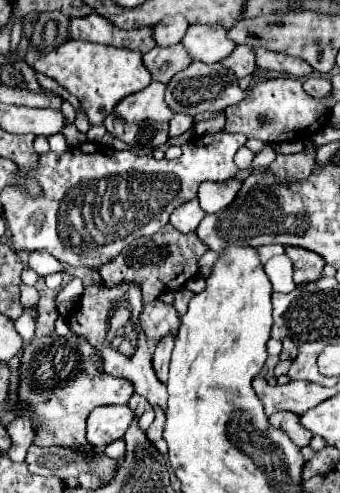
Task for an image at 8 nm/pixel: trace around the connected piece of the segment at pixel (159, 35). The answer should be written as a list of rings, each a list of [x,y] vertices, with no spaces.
[[[166,16],[166,20],[154,26],[154,40],[158,46],[178,44],[188,30],[188,22],[184,16]]]

